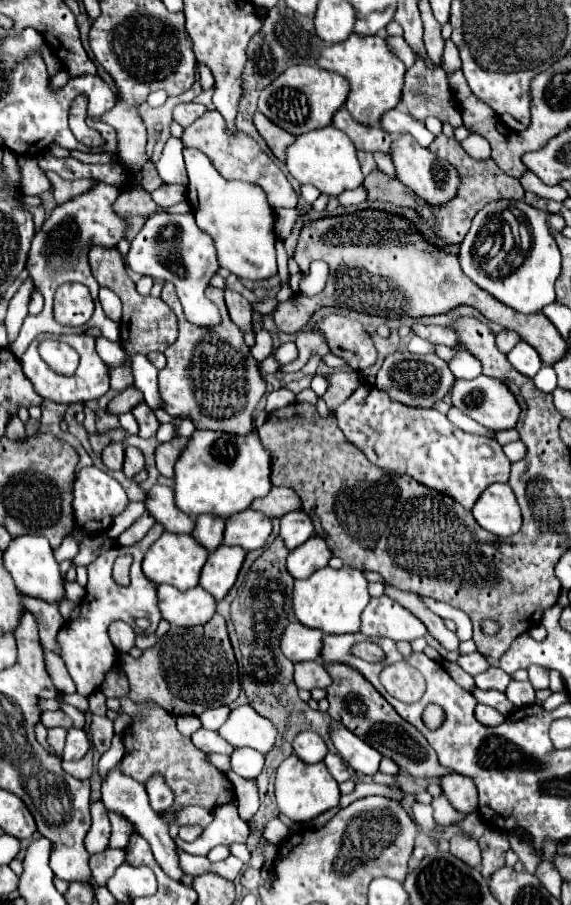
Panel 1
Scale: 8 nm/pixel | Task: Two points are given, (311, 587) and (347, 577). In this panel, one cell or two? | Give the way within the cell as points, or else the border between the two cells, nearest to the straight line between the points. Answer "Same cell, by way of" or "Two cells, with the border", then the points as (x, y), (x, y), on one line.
Same cell, by way of (310, 597)

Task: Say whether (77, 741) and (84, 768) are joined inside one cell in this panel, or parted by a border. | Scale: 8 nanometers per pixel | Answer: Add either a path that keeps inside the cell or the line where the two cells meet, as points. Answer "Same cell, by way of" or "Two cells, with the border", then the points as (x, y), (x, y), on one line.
Two cells, with the border (61, 759), (64, 759), (66, 761), (76, 761), (84, 758), (84, 756), (86, 756), (86, 754), (90, 751), (91, 748), (89, 737)

